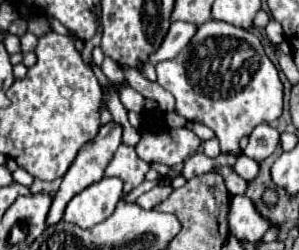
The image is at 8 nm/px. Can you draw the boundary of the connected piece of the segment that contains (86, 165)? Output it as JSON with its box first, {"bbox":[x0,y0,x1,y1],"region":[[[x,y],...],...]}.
{"bbox":[46,120,122,226],"region":[[[112,120],[112,122],[108,122],[108,124],[102,124],[100,130],[98,130],[98,134],[96,134],[92,140],[88,140],[88,142],[80,148],[80,152],[76,154],[72,166],[70,166],[68,172],[62,176],[62,184],[60,184],[60,188],[58,188],[54,200],[52,200],[52,206],[50,206],[50,212],[48,212],[48,218],[46,218],[46,224],[48,224],[48,226],[54,226],[56,222],[62,220],[64,208],[66,208],[66,204],[72,200],[72,196],[76,196],[78,192],[82,192],[82,190],[88,188],[90,184],[94,184],[94,182],[98,182],[98,180],[104,178],[104,170],[106,170],[108,162],[112,160],[112,156],[114,156],[114,152],[118,150],[120,144],[122,144],[122,126]]]}

